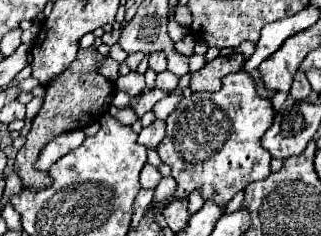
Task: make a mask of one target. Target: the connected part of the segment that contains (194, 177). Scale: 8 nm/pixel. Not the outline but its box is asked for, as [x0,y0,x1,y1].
[157,72,275,206]

